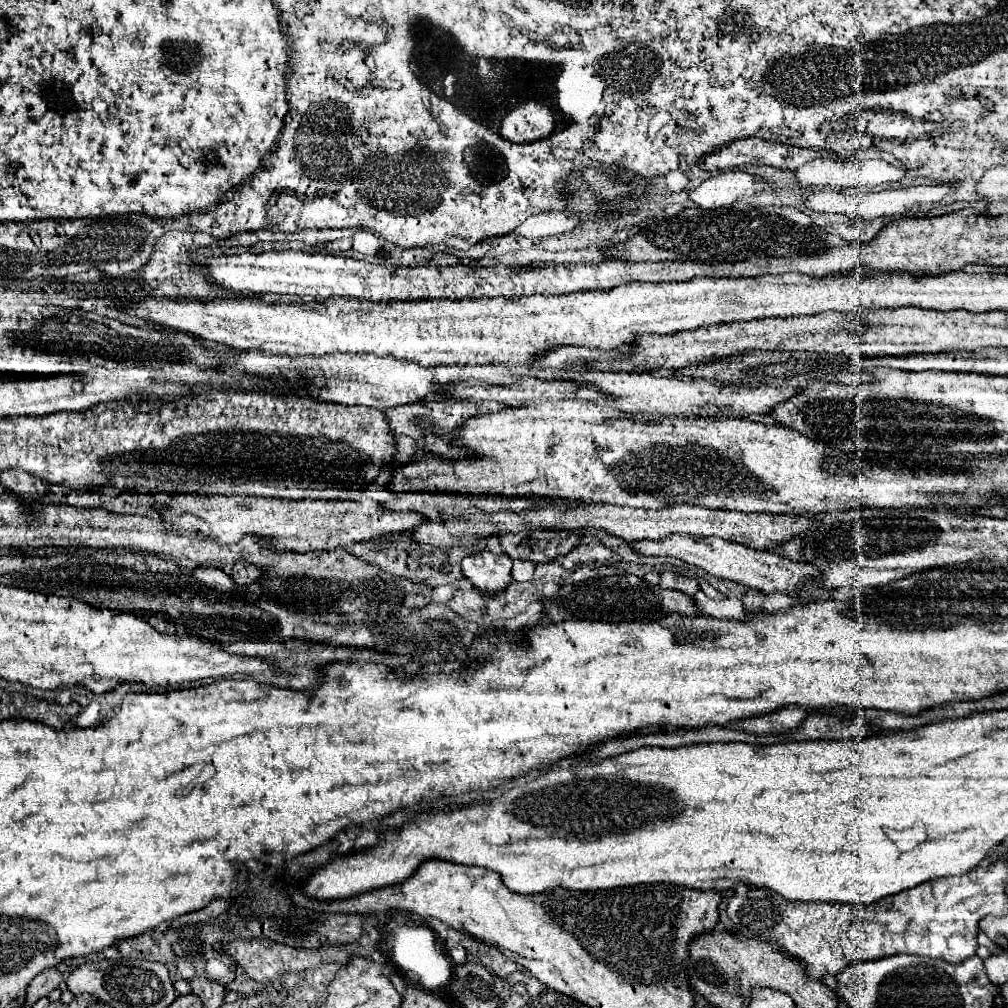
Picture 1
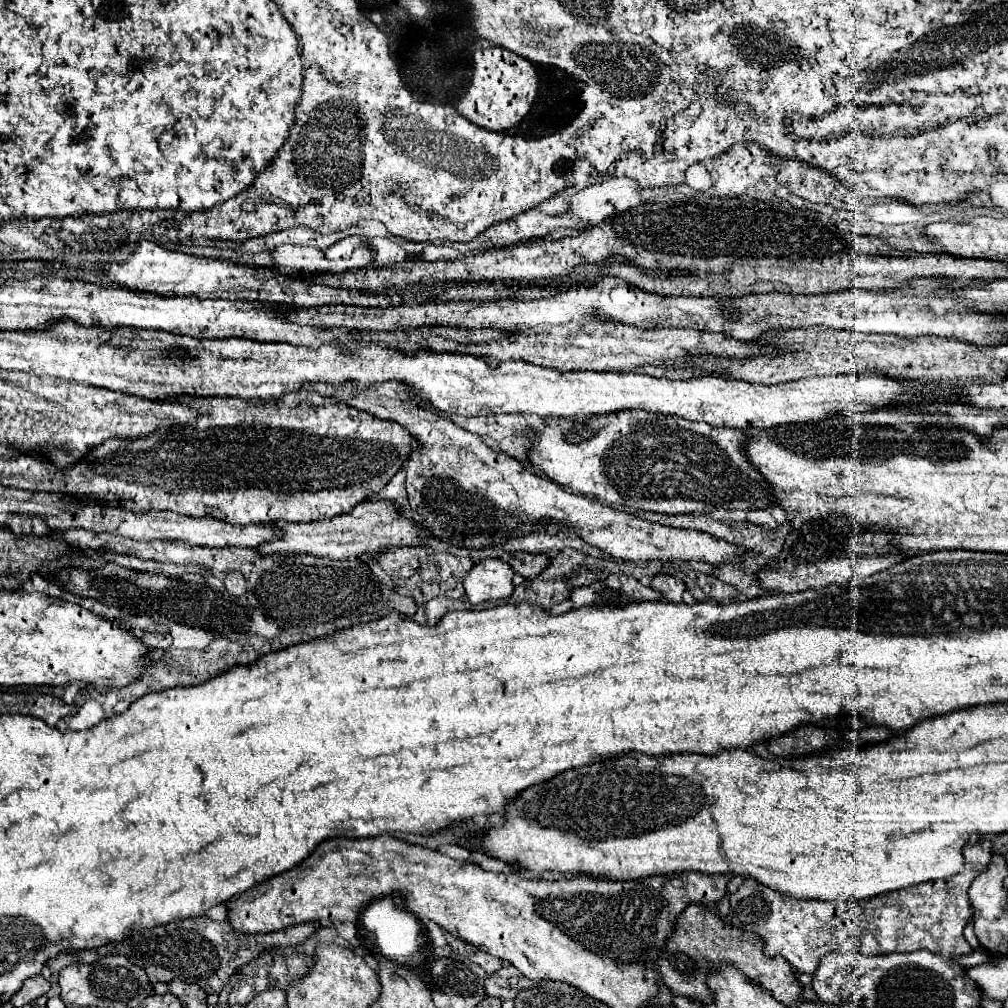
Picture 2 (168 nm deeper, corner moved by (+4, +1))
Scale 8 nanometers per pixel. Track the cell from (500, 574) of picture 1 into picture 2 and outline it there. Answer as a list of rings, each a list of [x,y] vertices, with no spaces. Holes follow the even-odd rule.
[[[484,559],[470,569],[464,581],[466,597],[472,605],[490,599],[506,599],[514,591],[514,571],[500,559]]]

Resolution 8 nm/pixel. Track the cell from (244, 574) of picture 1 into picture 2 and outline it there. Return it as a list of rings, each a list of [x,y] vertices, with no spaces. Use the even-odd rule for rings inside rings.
[[[226,573],[224,587],[234,597],[242,597],[246,593],[246,581],[244,581],[244,577],[240,573]]]

